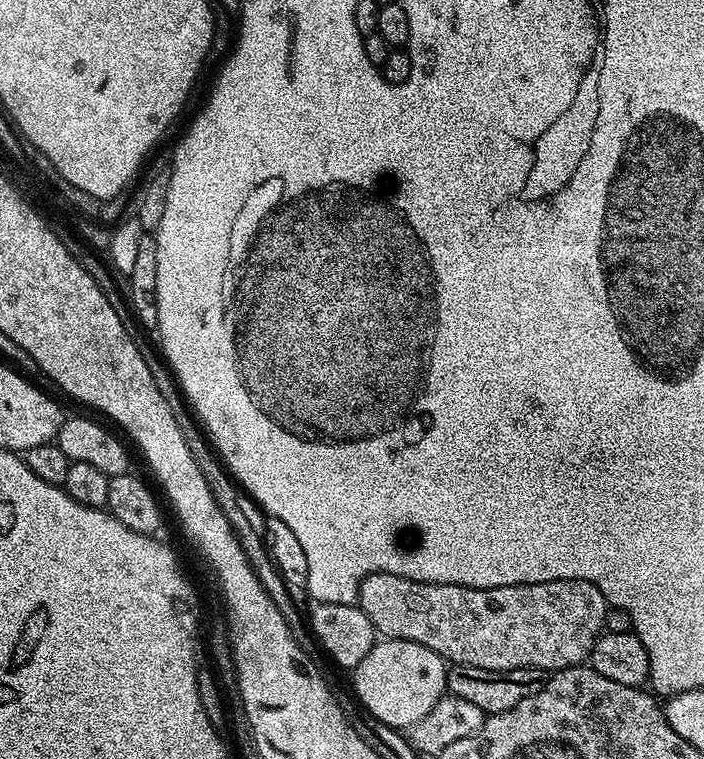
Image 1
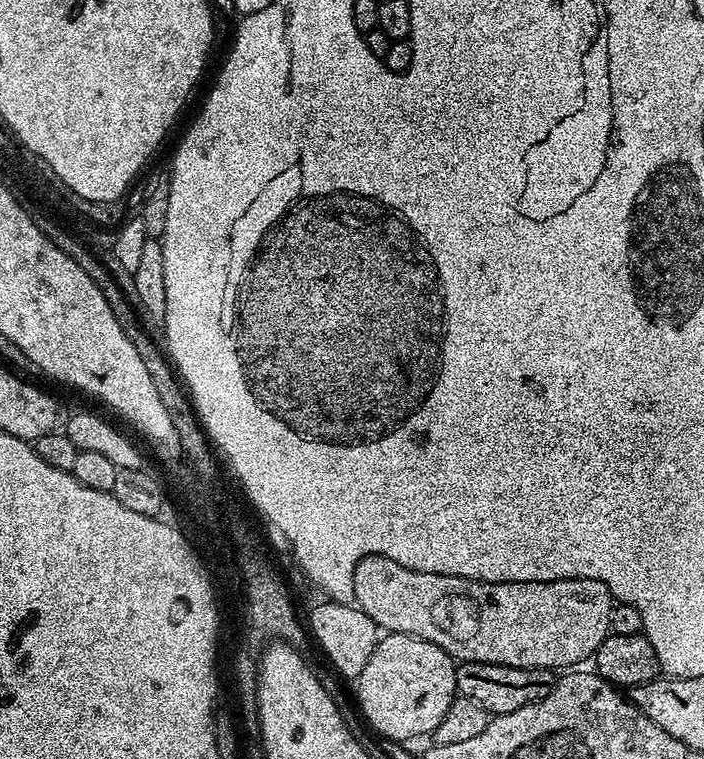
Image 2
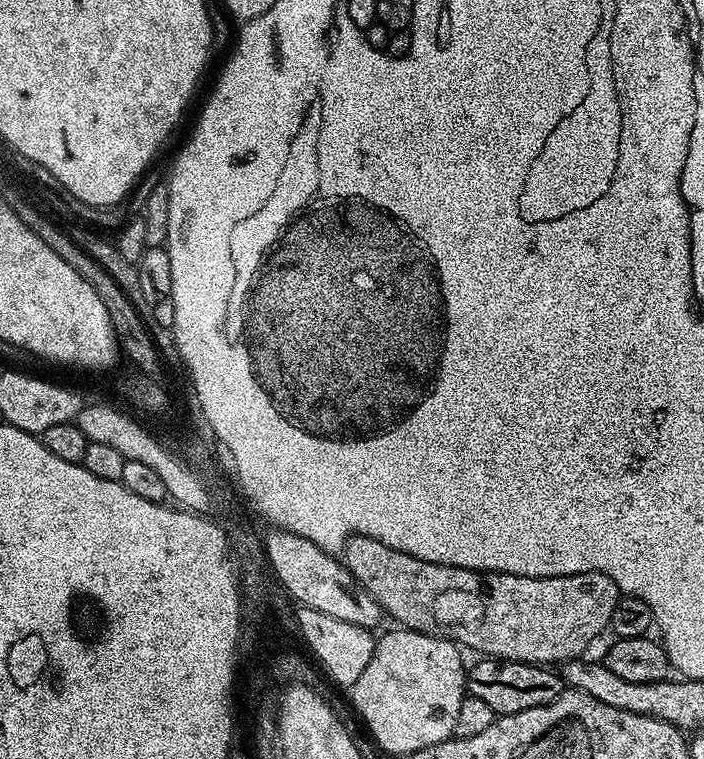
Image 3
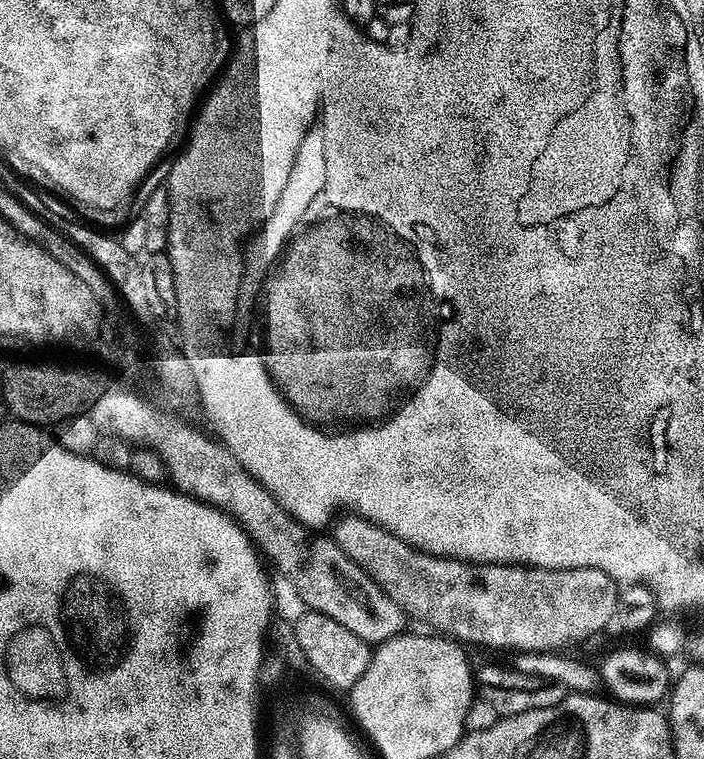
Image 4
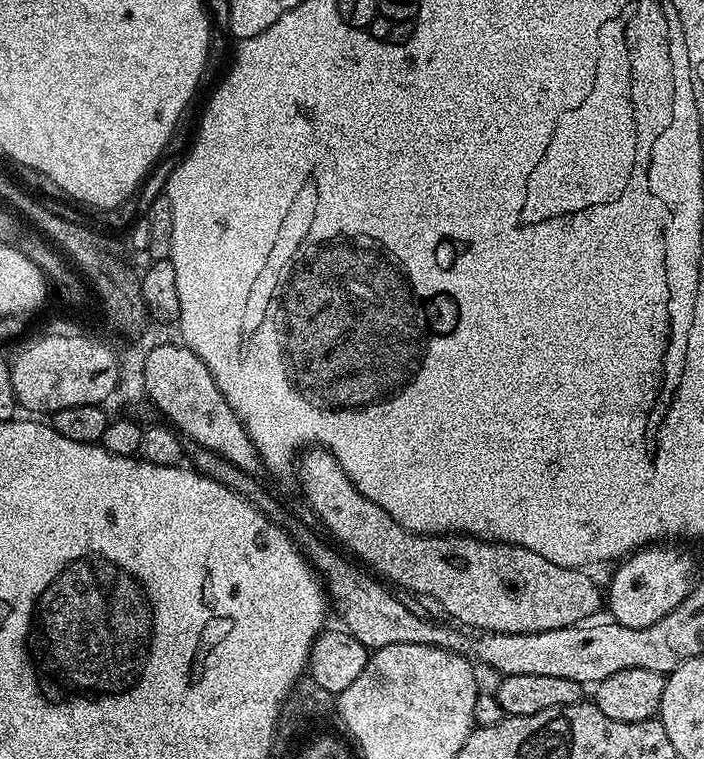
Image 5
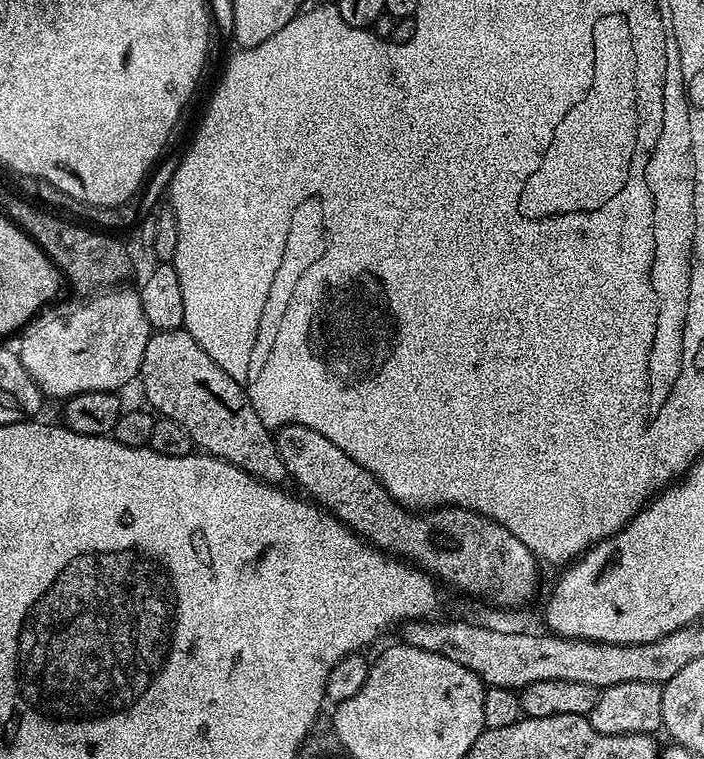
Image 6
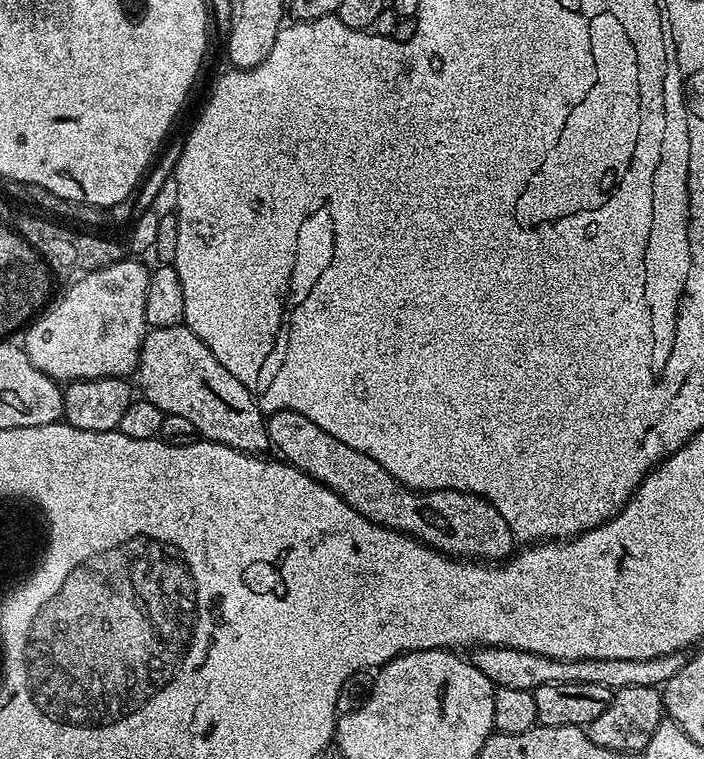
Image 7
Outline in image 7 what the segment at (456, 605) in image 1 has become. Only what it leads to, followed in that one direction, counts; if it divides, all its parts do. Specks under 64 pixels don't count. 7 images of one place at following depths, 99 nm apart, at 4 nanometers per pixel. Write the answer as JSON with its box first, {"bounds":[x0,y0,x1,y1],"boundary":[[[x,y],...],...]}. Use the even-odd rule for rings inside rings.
{"bounds":[267,410,514,562],"boundary":[[[282,410],[271,413],[267,417],[269,442],[273,449],[287,463],[293,464],[310,478],[317,480],[322,486],[334,490],[358,514],[362,514],[371,524],[381,524],[395,532],[402,532],[412,536],[421,544],[444,553],[445,556],[463,558],[468,562],[503,562],[513,555],[514,537],[510,526],[506,526],[506,518],[494,510],[494,506],[480,496],[471,496],[468,492],[455,492],[454,490],[438,490],[437,492],[413,492],[400,484],[391,476],[374,458],[354,450],[354,446],[346,446],[346,442],[338,442],[334,434],[326,434],[310,418],[298,414],[294,410]]]}

